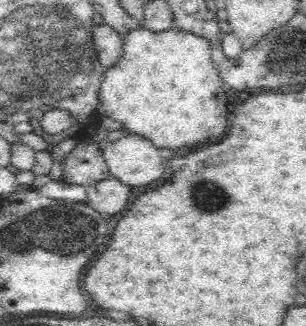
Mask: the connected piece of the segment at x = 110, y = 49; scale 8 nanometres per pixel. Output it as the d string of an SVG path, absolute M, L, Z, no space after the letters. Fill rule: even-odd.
M106 24L94 26L92 41L99 56L100 65L105 71L114 67L121 59L124 39L117 35L111 27Z

